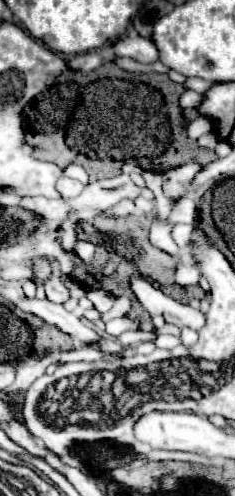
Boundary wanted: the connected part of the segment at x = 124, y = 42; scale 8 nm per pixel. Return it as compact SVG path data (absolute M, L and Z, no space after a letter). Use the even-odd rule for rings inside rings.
M123 36L113 44L113 52L117 56L125 56L125 58L133 58L141 64L153 64L159 60L159 50L151 40L145 40L141 36Z

